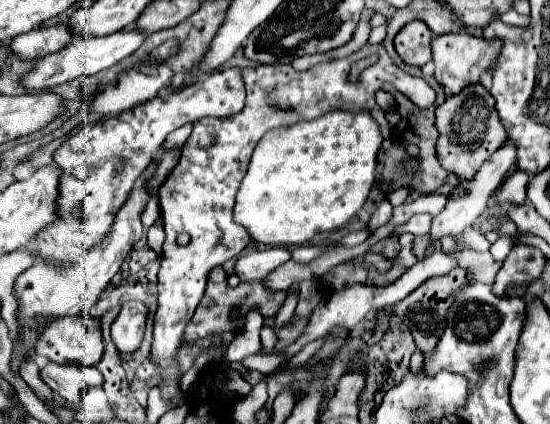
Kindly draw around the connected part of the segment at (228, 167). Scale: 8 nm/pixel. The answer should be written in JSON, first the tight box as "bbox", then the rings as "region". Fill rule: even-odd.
{"bbox":[150,45,436,399],"region":[[[364,45],[360,51],[352,53],[350,57],[326,61],[326,63],[320,63],[320,65],[308,69],[308,71],[296,71],[292,65],[274,65],[274,67],[272,65],[254,65],[254,67],[242,69],[242,79],[244,79],[244,85],[246,85],[246,107],[238,115],[226,117],[226,119],[218,119],[218,117],[198,119],[194,123],[192,135],[188,137],[188,141],[182,147],[182,157],[180,157],[178,165],[172,169],[172,173],[168,175],[168,179],[162,183],[162,187],[158,191],[158,201],[160,201],[160,209],[162,209],[160,219],[162,219],[164,231],[166,231],[166,241],[164,241],[164,247],[162,247],[162,257],[164,259],[160,259],[160,271],[158,271],[158,309],[156,309],[156,315],[154,315],[154,339],[152,339],[152,349],[150,349],[150,361],[154,365],[158,365],[160,371],[162,371],[162,383],[156,385],[160,389],[160,393],[162,393],[162,399],[174,399],[174,397],[178,397],[182,393],[180,391],[182,371],[180,371],[180,365],[176,361],[176,355],[178,355],[178,349],[182,347],[184,329],[190,323],[190,319],[194,315],[194,309],[196,309],[196,305],[200,303],[200,299],[204,295],[206,277],[208,277],[210,269],[216,267],[216,265],[226,263],[228,259],[238,257],[244,251],[244,247],[248,245],[248,241],[250,241],[248,231],[244,231],[242,227],[238,227],[234,223],[232,207],[234,207],[234,197],[238,193],[242,177],[246,175],[250,155],[252,155],[256,143],[264,137],[264,133],[276,129],[276,127],[294,125],[294,123],[304,121],[304,119],[316,119],[316,117],[320,117],[324,113],[340,109],[340,111],[352,111],[352,113],[368,111],[374,117],[374,121],[380,125],[384,141],[390,141],[390,137],[392,137],[390,123],[386,121],[384,111],[374,101],[374,93],[384,83],[390,83],[396,91],[408,95],[408,99],[414,105],[418,105],[420,109],[430,107],[434,103],[434,99],[436,99],[434,89],[424,79],[408,75],[400,67],[396,67],[382,45]],[[368,55],[378,55],[378,61],[372,67],[368,67],[366,71],[362,71],[360,83],[356,83],[356,85],[348,83],[348,71],[350,71],[352,63],[356,63],[362,57],[368,57]],[[178,233],[188,233],[192,237],[190,245],[186,245],[186,247],[178,245],[176,243]]]}

